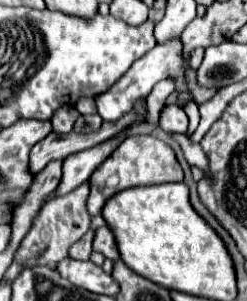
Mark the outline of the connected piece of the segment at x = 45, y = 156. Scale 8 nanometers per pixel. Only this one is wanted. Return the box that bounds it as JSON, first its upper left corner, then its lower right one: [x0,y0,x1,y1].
[29,98,147,172]

